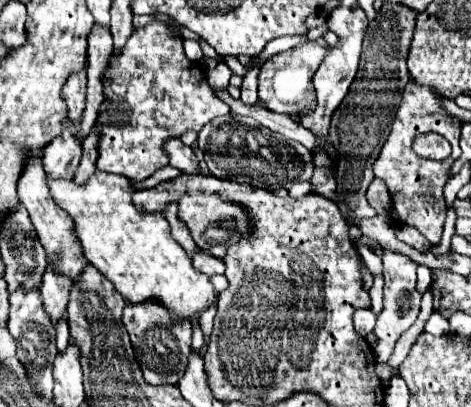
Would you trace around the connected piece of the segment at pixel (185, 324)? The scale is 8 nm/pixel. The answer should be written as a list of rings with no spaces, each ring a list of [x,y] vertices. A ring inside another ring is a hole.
[[[128,301],[122,313],[122,323],[130,333],[130,341],[136,359],[144,371],[144,379],[152,385],[178,383],[186,371],[190,355],[192,343],[190,321],[172,321],[168,309],[164,309],[164,305],[156,305],[156,301],[142,301],[140,305],[132,305]]]

